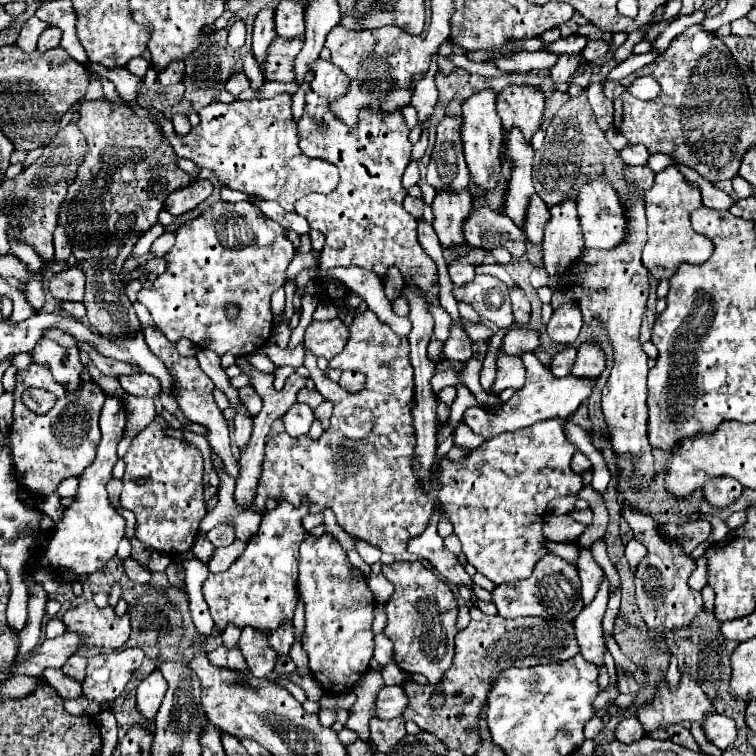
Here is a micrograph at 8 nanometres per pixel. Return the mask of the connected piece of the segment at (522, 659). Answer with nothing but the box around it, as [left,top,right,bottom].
[403,607,579,753]

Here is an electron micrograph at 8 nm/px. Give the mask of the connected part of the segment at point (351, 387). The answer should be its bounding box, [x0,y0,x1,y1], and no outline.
[339,371,365,393]

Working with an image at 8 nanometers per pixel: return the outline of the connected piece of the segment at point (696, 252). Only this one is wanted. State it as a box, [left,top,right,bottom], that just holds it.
[641,165,713,279]

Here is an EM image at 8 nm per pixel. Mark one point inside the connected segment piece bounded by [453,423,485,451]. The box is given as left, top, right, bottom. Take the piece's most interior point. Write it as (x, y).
(464, 437)

